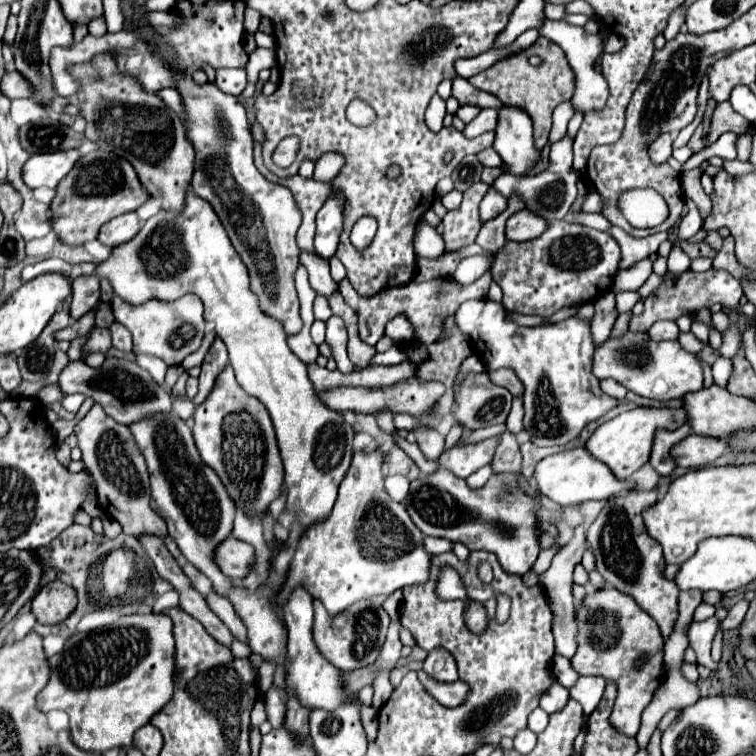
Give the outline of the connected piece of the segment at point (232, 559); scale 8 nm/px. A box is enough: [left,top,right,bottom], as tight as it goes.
[213,537,255,579]

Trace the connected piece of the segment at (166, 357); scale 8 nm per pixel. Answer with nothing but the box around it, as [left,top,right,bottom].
[113,295,205,367]

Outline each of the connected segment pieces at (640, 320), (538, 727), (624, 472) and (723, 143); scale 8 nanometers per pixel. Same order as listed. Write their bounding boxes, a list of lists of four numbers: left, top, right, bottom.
[[629,267,743,333],[529,709,549,733],[585,407,689,479],[681,133,737,173]]

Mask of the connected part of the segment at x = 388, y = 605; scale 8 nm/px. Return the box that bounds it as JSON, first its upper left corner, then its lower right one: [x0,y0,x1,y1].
[383,589,401,621]

